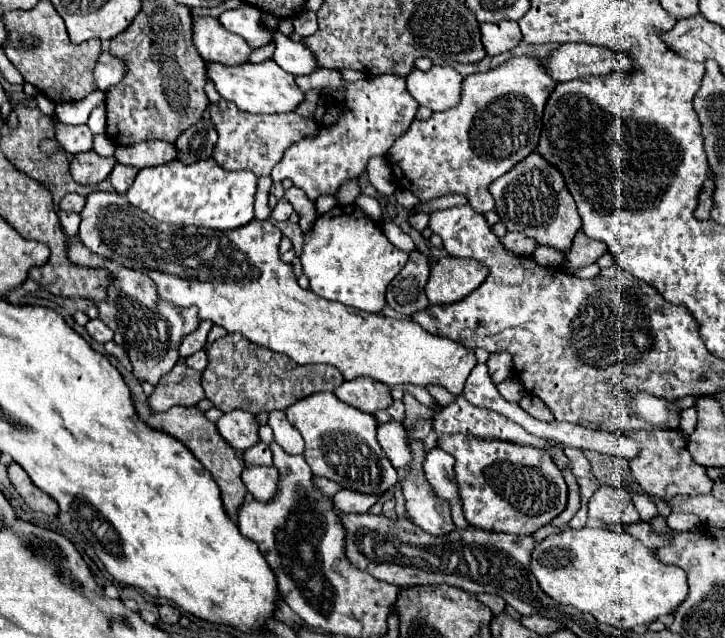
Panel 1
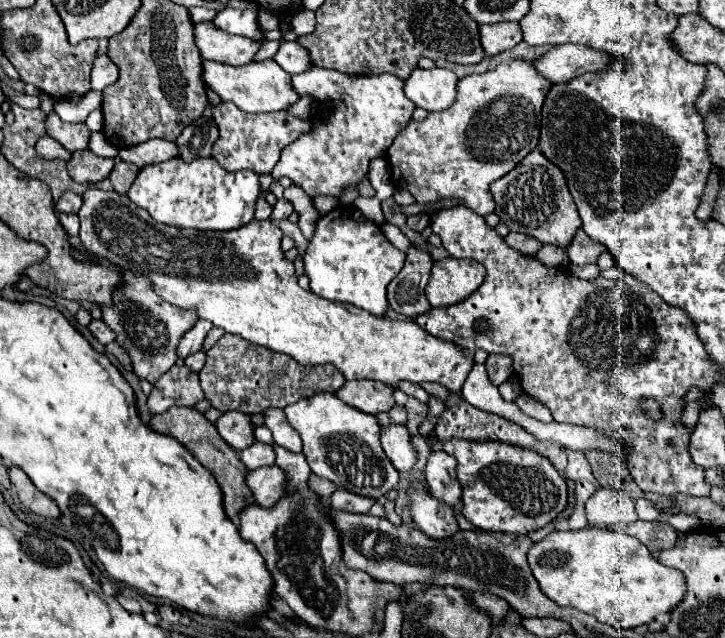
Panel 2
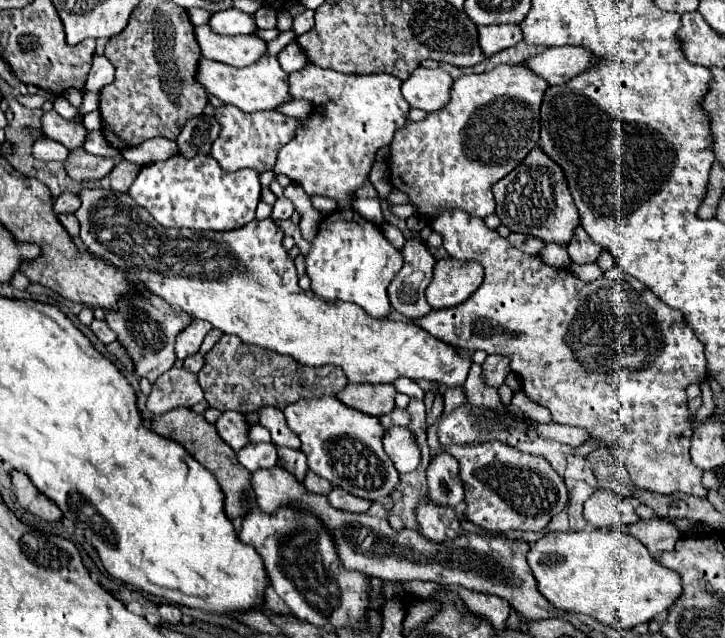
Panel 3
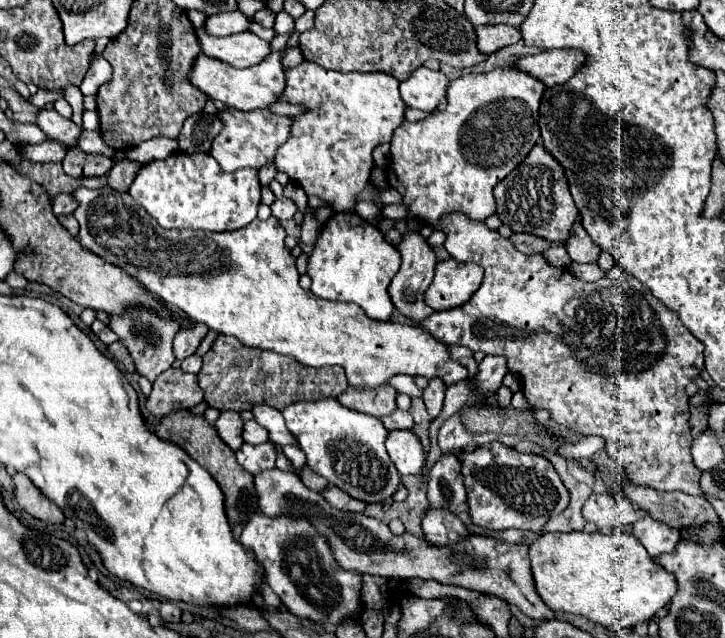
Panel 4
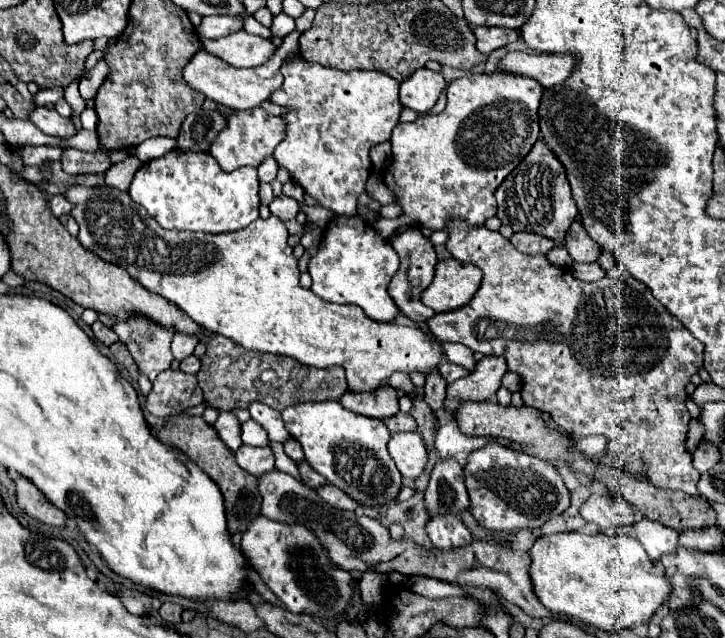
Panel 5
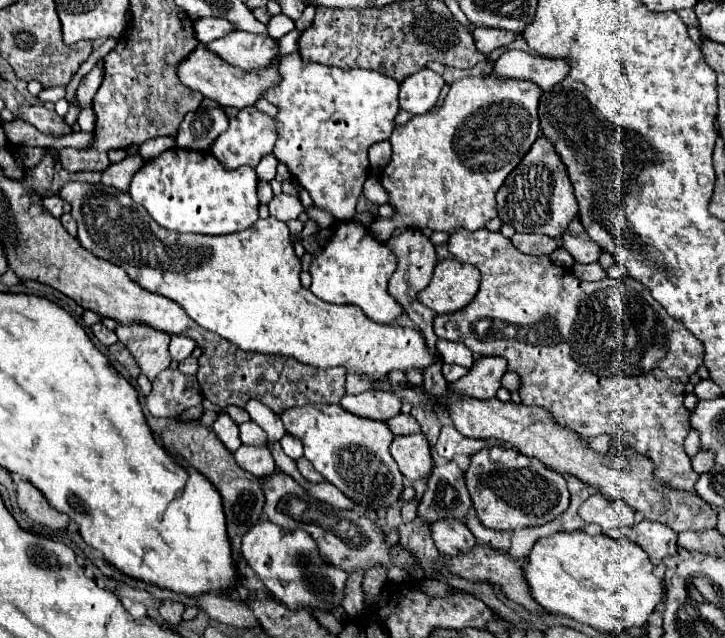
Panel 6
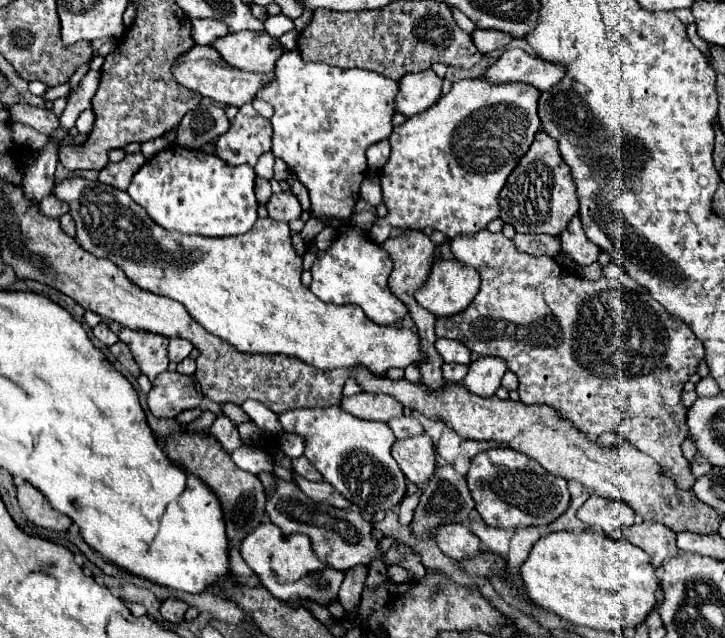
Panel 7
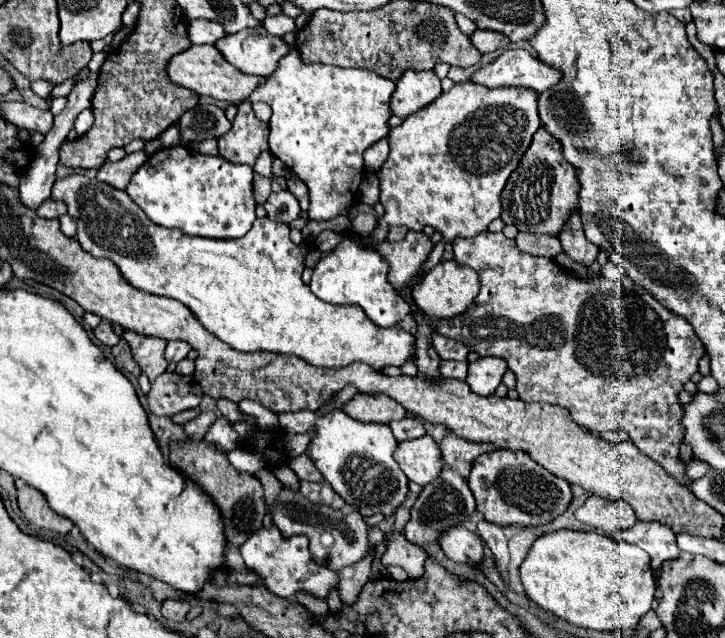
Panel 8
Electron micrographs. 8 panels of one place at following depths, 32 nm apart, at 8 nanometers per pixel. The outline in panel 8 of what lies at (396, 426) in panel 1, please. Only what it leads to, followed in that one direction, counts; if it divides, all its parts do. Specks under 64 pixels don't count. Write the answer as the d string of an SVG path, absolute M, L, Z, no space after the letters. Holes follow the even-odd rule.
M430 436L398 442L394 458L400 464L402 472L408 476L408 480L420 486L430 484L444 468L440 448Z

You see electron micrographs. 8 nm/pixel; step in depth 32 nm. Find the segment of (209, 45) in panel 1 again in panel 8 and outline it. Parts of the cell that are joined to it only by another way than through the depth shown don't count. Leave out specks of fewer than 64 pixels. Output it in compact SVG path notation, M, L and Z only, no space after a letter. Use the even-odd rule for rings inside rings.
M250 28L238 34L228 34L214 46L238 70L264 78L270 76L278 66L278 60L292 50L288 44L282 42L282 38Z

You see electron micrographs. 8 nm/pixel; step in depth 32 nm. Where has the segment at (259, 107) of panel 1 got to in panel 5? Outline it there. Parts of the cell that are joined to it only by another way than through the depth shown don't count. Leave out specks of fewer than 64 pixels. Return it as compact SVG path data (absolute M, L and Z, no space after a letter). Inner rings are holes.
M294 30L286 36L284 44L260 66L248 70L240 70L240 68L234 68L230 64L226 64L224 60L208 54L206 50L200 50L184 68L184 80L194 88L194 90L200 90L206 98L214 100L214 102L220 102L228 108L234 108L234 110L252 110L252 108L258 108L262 106L262 102L270 100L272 92L276 92L278 88L282 88L282 82L284 82L284 76L280 72L280 66L282 66L282 58L286 58L292 50L298 48L298 38L300 38L300 32Z

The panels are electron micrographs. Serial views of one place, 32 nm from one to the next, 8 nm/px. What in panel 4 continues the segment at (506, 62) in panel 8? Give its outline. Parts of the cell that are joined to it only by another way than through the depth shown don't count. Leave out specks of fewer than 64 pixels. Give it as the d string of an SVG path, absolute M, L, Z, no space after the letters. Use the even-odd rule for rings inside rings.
M544 50L536 56L522 56L516 62L510 62L510 66L516 66L528 74L532 74L538 80L544 80L544 84L556 86L568 82L586 62L584 52L580 50Z

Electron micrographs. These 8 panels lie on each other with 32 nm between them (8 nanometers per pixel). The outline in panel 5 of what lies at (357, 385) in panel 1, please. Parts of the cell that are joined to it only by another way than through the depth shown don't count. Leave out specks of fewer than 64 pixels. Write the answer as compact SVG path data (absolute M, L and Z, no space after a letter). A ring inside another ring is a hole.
M380 386L370 392L344 392L338 400L344 408L372 416L372 418L388 418L398 412L398 396L392 386Z

